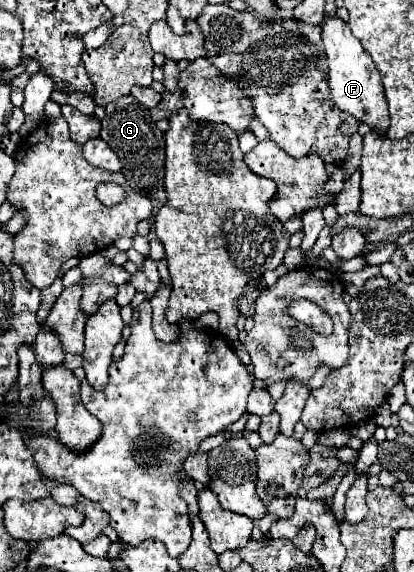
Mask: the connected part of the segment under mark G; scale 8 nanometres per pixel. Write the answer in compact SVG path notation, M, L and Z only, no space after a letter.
M131 95L119 97L115 103L109 103L107 115L101 121L101 139L121 157L123 161L123 175L133 191L139 191L141 195L147 195L149 199L157 201L159 205L167 203L165 195L165 183L163 183L163 167L165 167L165 143L163 143L163 131L157 129L155 121L149 115L149 109L143 107L137 99Z

